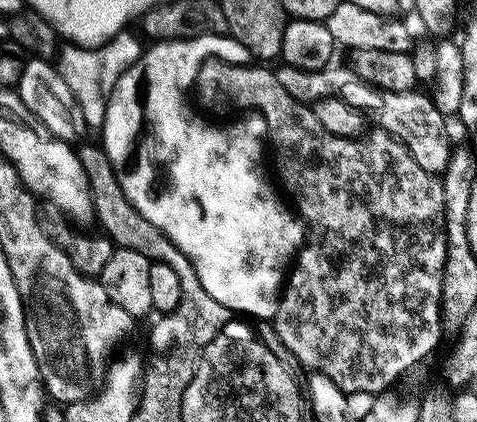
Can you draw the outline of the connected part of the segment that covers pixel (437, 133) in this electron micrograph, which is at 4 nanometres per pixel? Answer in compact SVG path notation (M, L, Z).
M367 84L367 111L369 120L377 124L380 131L391 135L413 155L423 170L440 175L447 168L448 158L453 154L449 144L449 134L445 124L447 118L436 108L434 99L430 95L423 95L419 90L410 92L387 92Z

